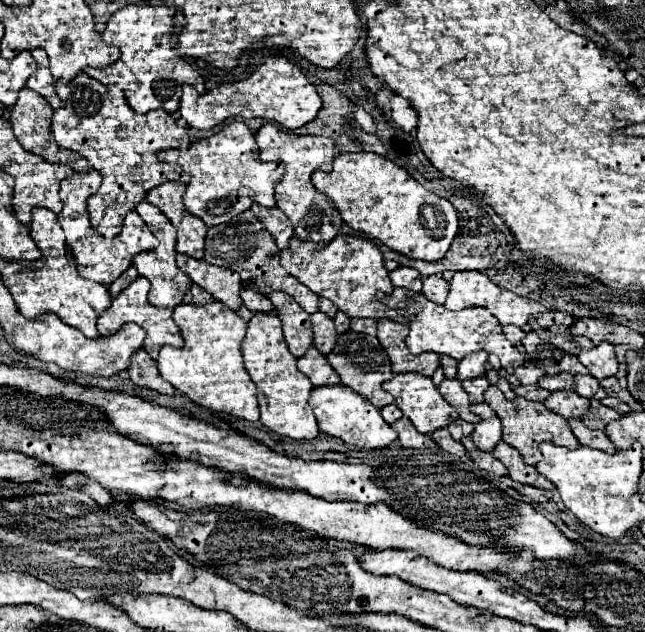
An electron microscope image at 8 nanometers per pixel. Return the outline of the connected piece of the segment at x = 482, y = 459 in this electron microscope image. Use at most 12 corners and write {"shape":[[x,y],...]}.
{"shape":[[463,437],[467,455],[479,469],[505,475],[505,465],[491,453],[479,451],[469,437]]}

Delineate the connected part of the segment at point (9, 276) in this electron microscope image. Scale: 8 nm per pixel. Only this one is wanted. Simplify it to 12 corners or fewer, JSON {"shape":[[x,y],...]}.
{"shape":[[49,209],[31,211],[37,261],[9,261],[17,309],[97,337],[107,287],[75,269]]}

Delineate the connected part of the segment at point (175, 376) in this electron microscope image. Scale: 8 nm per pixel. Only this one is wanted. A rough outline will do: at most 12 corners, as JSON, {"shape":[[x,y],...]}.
{"shape":[[219,301],[179,303],[185,345],[163,379],[205,409],[257,421],[239,345],[247,323]]}

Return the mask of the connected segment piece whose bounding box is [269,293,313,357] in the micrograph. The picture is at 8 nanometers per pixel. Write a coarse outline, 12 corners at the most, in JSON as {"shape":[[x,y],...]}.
{"shape":[[287,293],[269,299],[291,355],[313,343],[309,313]]}

